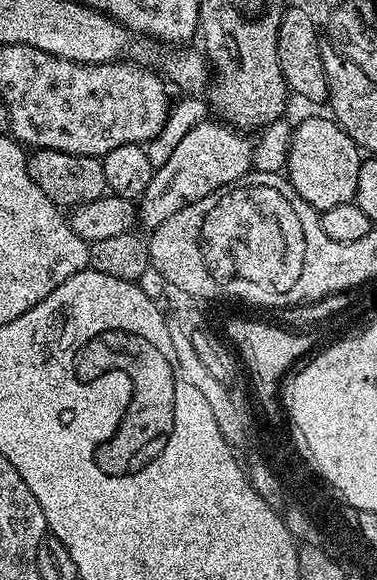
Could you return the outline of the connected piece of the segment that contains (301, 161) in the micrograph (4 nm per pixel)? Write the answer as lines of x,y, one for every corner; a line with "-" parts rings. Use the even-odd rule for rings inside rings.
326,118
303,119
299,124
297,122
294,124
285,168
286,178
291,180
293,189
297,189
300,197
320,213
333,209
333,205
341,205
354,200
357,193
357,169
361,162
360,147
339,128
334,118

